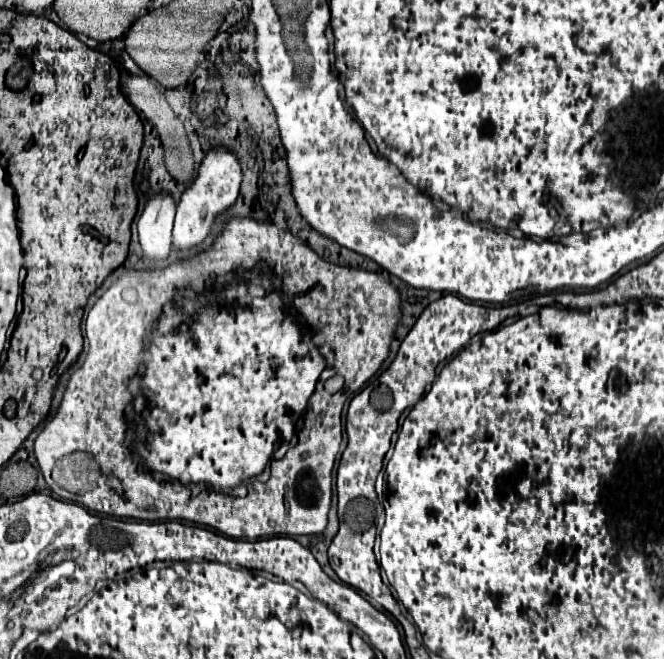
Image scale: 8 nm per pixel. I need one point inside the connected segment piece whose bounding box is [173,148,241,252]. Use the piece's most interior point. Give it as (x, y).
(216, 188)

